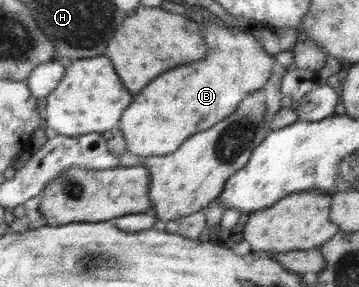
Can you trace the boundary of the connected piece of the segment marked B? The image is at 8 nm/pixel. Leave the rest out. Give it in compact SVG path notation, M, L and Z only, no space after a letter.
M202 23L207 51L201 61L192 61L174 67L150 81L146 88L133 95L133 101L122 112L117 130L126 140L126 154L138 158L163 156L178 150L190 136L208 130L238 109L240 102L249 94L261 91L275 68L274 56L268 54L250 31L229 29L217 23Z

